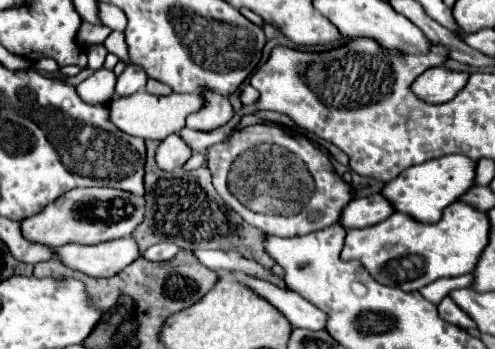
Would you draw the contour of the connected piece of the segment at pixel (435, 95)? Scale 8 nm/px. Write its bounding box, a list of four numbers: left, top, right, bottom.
[410,68,468,104]

